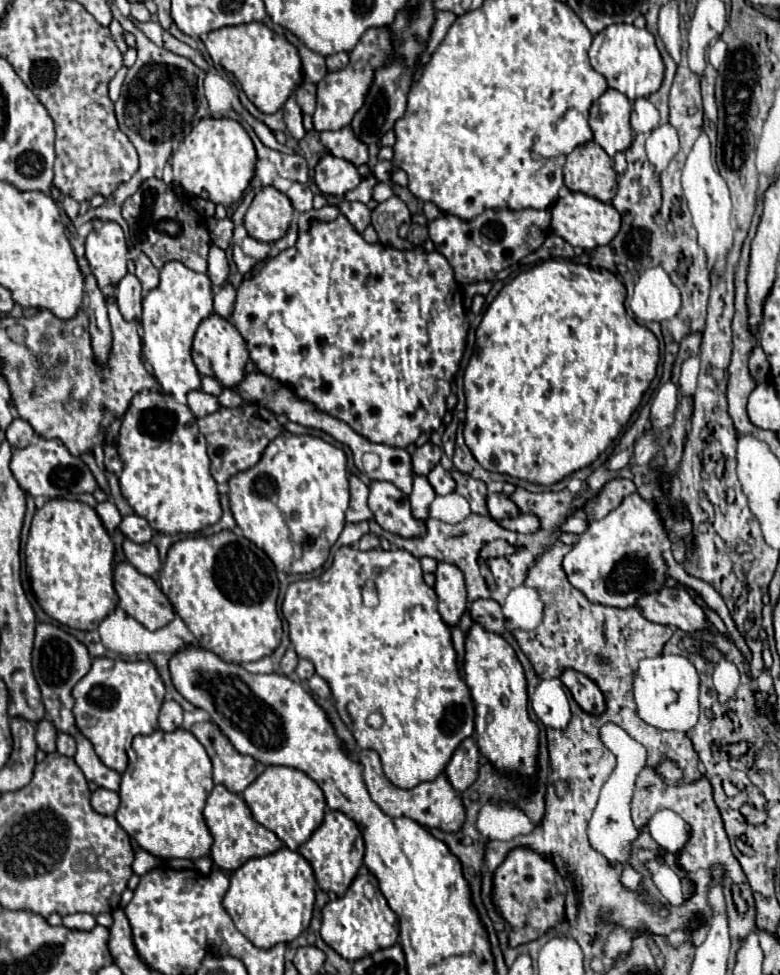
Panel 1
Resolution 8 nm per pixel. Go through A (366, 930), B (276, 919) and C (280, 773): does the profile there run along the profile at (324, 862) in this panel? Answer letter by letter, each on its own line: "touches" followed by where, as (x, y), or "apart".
A: touches (349, 886)
B: touches (310, 866)
C: touches (314, 831)

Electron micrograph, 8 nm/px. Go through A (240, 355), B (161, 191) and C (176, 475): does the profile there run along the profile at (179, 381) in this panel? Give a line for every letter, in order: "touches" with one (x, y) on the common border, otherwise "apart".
A: touches (192, 343)
B: touches (185, 265)
C: touches (173, 397)

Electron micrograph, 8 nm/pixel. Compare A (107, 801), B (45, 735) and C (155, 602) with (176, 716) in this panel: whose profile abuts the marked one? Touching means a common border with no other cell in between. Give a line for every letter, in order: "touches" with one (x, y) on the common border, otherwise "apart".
A: apart
B: apart
C: apart

